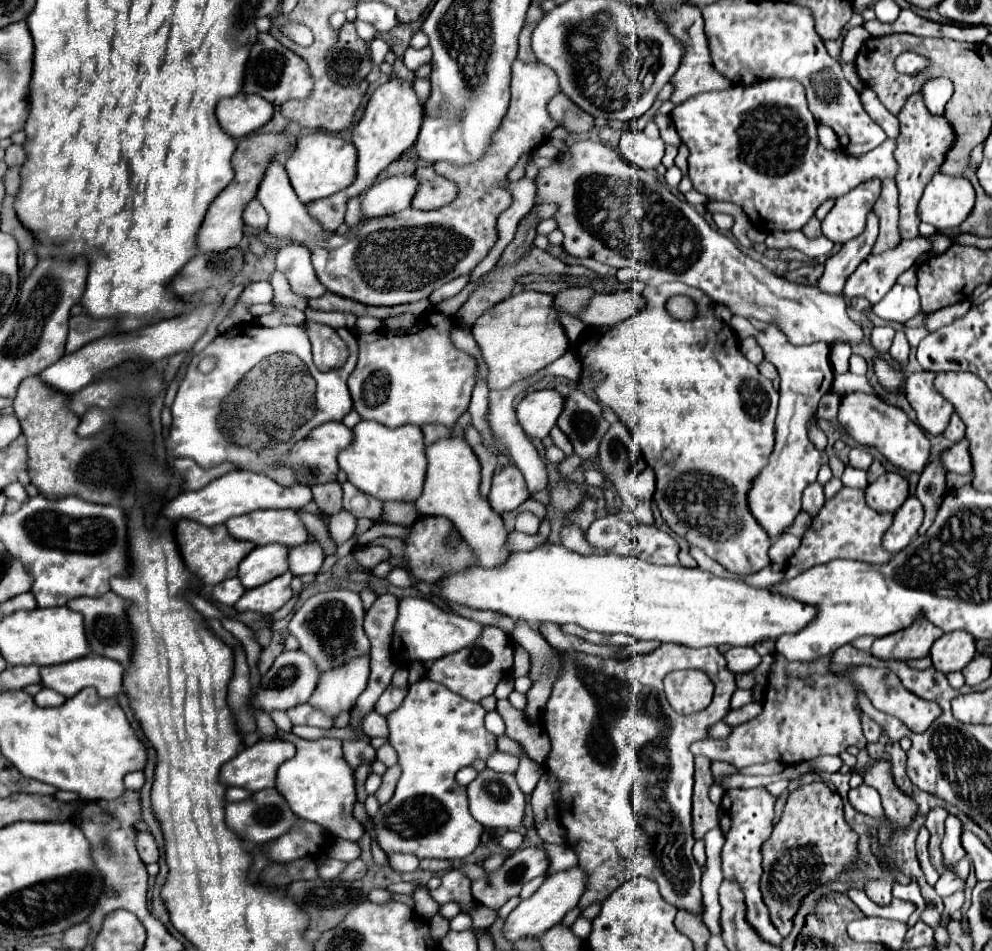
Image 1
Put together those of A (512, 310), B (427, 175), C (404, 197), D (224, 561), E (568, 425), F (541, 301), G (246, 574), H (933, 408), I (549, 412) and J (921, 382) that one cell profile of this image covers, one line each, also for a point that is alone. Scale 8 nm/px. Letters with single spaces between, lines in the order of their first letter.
A F
B
C
D
E
G
H J
I

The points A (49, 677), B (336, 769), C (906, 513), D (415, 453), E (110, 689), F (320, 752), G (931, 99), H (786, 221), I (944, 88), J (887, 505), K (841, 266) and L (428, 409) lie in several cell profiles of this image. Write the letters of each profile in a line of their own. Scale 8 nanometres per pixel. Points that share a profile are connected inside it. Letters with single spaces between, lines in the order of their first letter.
A E
B F
C
D
G I
H
J
K
L

